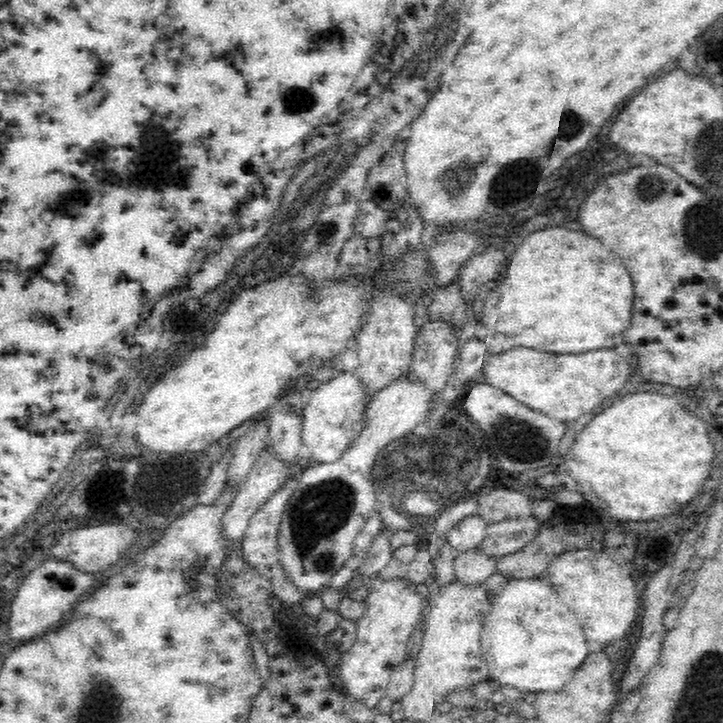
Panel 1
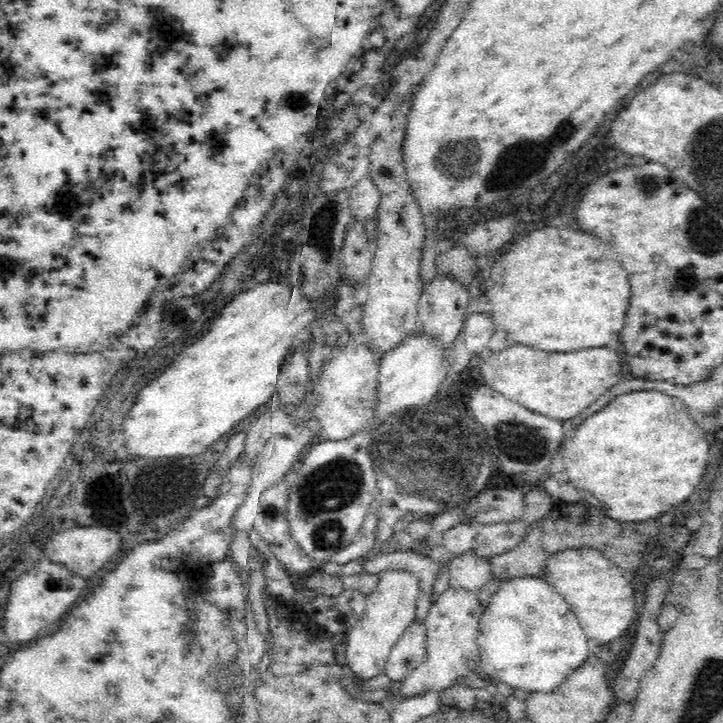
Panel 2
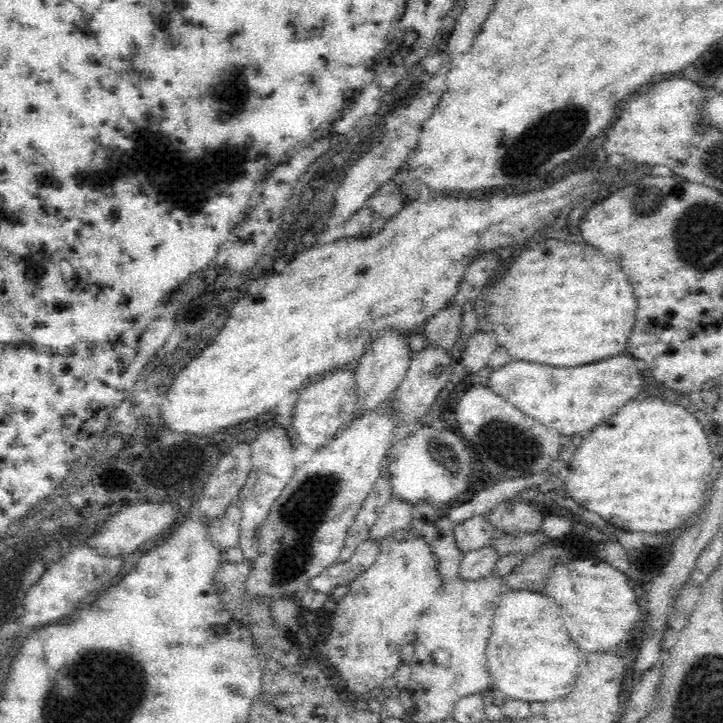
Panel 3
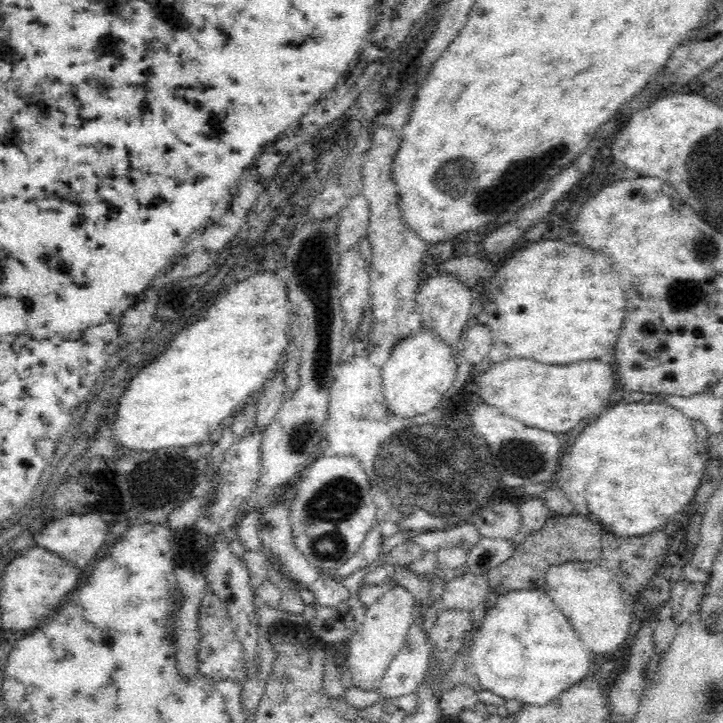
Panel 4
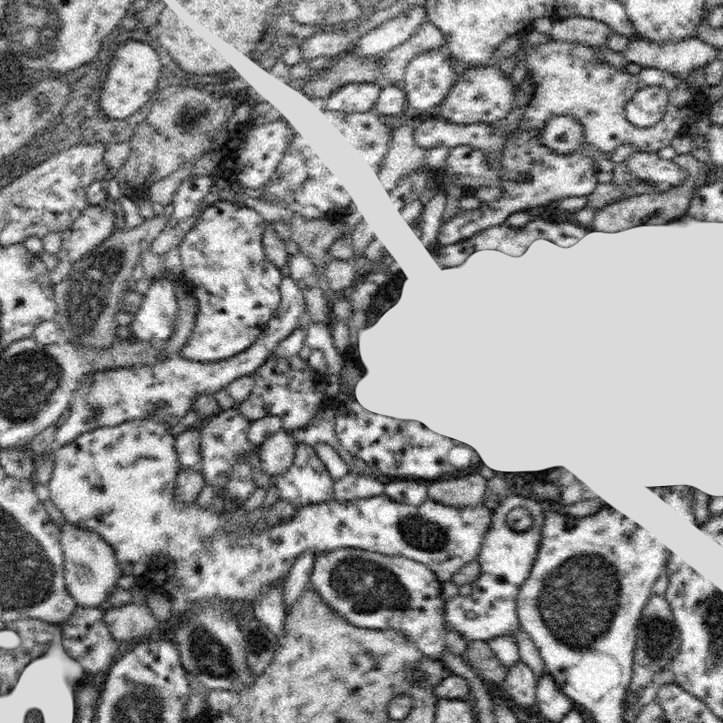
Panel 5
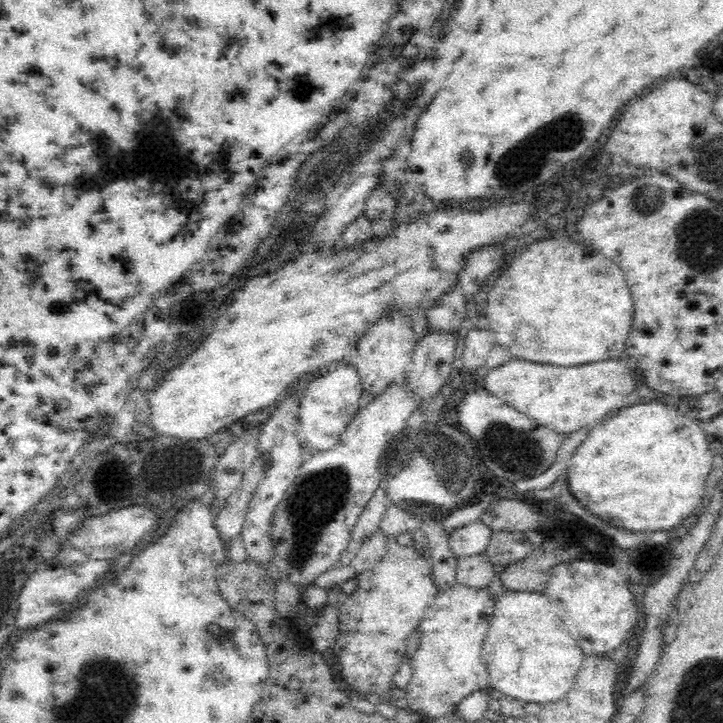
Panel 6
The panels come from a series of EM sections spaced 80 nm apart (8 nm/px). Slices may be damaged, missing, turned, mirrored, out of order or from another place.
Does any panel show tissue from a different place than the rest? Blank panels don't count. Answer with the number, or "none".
5

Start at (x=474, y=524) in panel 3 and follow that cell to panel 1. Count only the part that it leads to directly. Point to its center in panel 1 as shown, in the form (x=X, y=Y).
(x=470, y=533)

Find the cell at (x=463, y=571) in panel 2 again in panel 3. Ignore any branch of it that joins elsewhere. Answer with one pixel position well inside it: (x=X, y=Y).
(x=478, y=564)

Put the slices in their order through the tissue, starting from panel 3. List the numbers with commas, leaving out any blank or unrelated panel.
3, 6, 1, 2, 4

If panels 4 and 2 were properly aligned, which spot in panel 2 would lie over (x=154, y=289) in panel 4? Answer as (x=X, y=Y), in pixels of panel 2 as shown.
(x=153, y=302)

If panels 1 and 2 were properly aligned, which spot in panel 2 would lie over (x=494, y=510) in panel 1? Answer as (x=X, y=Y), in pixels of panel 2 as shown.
(x=492, y=508)

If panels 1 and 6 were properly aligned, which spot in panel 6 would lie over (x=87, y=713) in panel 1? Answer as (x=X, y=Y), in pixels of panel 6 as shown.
(x=90, y=702)

